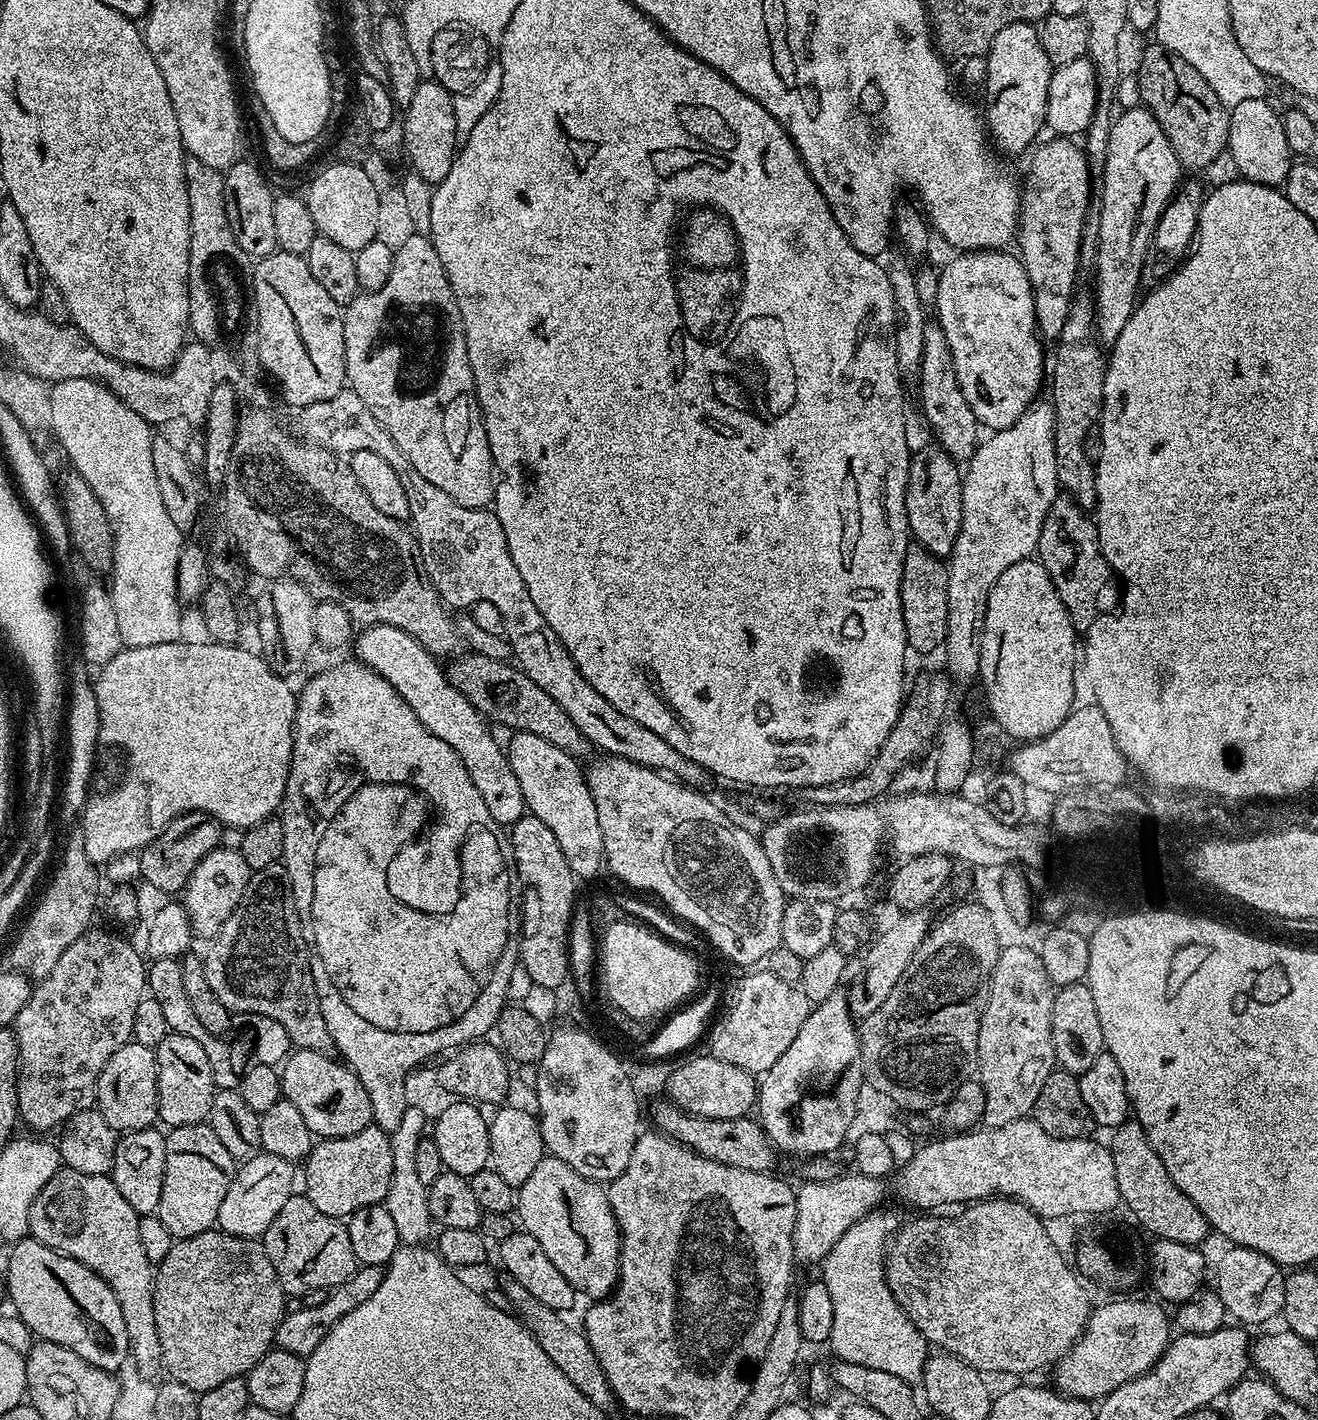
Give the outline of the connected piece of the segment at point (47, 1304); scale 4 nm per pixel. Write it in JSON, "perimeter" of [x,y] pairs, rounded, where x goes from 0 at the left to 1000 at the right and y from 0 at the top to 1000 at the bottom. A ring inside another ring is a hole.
{"perimeter":[[[24,872],[14,873],[8,877],[8,880],[9,880],[9,882],[6,885],[6,913],[9,915],[10,920],[12,920],[11,922],[11,926],[18,930],[18,933],[21,935],[22,939],[25,942],[37,944],[38,945],[46,946],[53,951],[56,951],[56,954],[59,954],[59,956],[62,956],[66,961],[70,961],[73,963],[77,963],[79,966],[90,967],[90,963],[93,962],[94,958],[96,961],[99,953],[97,951],[97,943],[96,942],[96,931],[93,929],[93,920],[90,920],[90,914],[86,914],[86,908],[83,905],[74,897],[71,897],[68,894],[62,889],[59,889],[52,885],[48,885],[46,882],[42,882],[38,877],[35,877],[28,873]]]}

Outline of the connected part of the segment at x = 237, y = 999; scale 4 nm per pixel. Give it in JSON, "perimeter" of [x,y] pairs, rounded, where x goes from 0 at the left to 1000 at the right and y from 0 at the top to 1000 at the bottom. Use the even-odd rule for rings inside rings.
{"perimeter":[[[210,607],[203,611],[193,612],[189,616],[185,631],[173,648],[163,657],[161,668],[154,674],[156,691],[159,693],[166,706],[176,714],[199,714],[208,717],[217,725],[225,738],[231,738],[247,742],[253,740],[252,729],[247,723],[244,701],[240,699],[238,683],[234,677],[234,667],[228,654],[228,640],[222,629],[222,622],[215,608]]]}

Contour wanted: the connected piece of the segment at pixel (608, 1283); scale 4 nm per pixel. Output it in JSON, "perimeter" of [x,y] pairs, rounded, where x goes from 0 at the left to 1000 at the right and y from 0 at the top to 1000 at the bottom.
{"perimeter":[[[414,813],[411,818],[405,821],[402,830],[395,835],[390,851],[392,854],[395,853],[397,867],[408,872],[411,880],[414,880],[414,886],[417,886],[417,889],[426,894],[426,900],[429,900],[438,911],[443,912],[444,910],[449,913],[446,914],[450,916],[464,913],[467,901],[470,899],[470,865],[464,854],[461,839],[453,832],[439,827],[439,824],[429,821],[429,818],[423,815]]]}

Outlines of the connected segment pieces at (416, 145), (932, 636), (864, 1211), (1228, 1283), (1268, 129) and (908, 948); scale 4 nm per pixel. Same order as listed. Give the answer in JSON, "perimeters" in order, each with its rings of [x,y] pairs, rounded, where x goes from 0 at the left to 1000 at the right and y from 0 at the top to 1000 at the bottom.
{"perimeters":[[[[319,56],[317,63],[314,63],[314,69],[311,69],[310,75],[306,80],[307,89],[306,106],[310,107],[310,113],[313,115],[312,120],[319,124],[327,131],[336,128],[338,123],[341,123],[341,117],[347,106],[346,97],[346,84],[344,83],[344,65],[338,63],[332,56]]],[[[690,385],[684,396],[684,435],[687,441],[690,457],[694,459],[707,459],[715,457],[719,435],[719,398],[714,392],[706,390],[697,385]]],[[[647,825],[646,828],[638,827],[630,832],[614,831],[603,837],[604,860],[601,870],[601,884],[605,888],[611,887],[616,890],[624,888],[625,885],[633,880],[633,875],[648,863],[655,856],[659,856],[667,851],[671,845],[671,831],[657,830],[653,825]]],[[[933,877],[923,892],[921,908],[925,911],[929,925],[945,934],[956,934],[962,928],[972,925],[974,918],[976,897],[972,891],[961,886],[951,879]]],[[[961,69],[948,70],[939,72],[939,74],[932,78],[932,106],[936,108],[943,126],[951,127],[952,130],[969,132],[973,130],[977,124],[980,111],[976,92],[962,73]]],[[[671,637],[665,645],[666,659],[659,664],[659,669],[656,675],[651,690],[643,697],[643,710],[649,718],[653,718],[666,711],[675,701],[685,684],[690,680],[691,675],[696,671],[697,666],[702,661],[709,651],[706,639],[684,642],[677,637]]]]}

